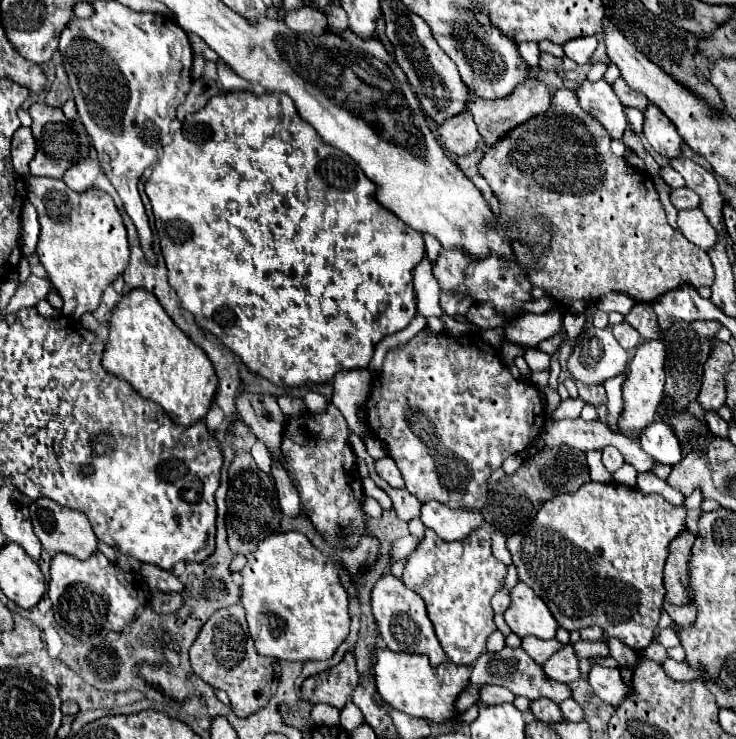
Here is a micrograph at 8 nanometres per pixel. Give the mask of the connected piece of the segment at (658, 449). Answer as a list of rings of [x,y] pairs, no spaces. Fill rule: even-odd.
[[[662,420],[648,424],[638,434],[638,444],[656,462],[662,462],[668,466],[680,462],[680,456],[682,456],[680,440],[676,440],[676,434],[672,432],[672,428],[668,428],[668,424],[664,424]]]

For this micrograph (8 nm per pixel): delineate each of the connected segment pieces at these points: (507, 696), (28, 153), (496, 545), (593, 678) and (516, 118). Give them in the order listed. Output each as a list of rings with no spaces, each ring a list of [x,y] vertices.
[[[486,686],[482,688],[482,696],[480,700],[488,706],[494,706],[494,704],[504,704],[504,702],[514,702],[514,694],[508,690],[508,688],[500,688],[500,686]]]
[[[20,128],[12,140],[12,162],[18,174],[24,178],[30,174],[30,160],[36,154],[36,140],[30,132],[30,128]]]
[[[494,532],[494,534],[492,534],[492,550],[494,550],[494,556],[500,558],[506,566],[512,564],[510,552],[508,552],[508,548],[506,548],[506,538],[504,538],[500,532]]]
[[[594,664],[588,676],[588,684],[604,702],[612,706],[618,706],[626,696],[632,694],[632,686],[622,680],[618,668],[604,668]]]
[[[528,78],[512,96],[506,96],[504,100],[480,100],[472,94],[472,108],[470,114],[474,116],[474,122],[478,126],[478,132],[484,138],[486,146],[494,146],[498,140],[502,140],[510,130],[524,124],[526,120],[544,114],[550,108],[550,92],[538,78]]]

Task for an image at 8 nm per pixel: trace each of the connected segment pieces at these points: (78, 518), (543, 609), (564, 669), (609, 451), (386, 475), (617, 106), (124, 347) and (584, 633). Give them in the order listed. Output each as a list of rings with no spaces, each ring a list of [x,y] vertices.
[[[40,498],[30,504],[30,518],[34,524],[34,532],[40,538],[44,550],[56,552],[56,554],[64,552],[64,554],[76,556],[78,560],[86,560],[98,552],[98,538],[88,522],[88,518],[84,516],[84,512],[64,508],[58,502],[48,500],[48,498]]]
[[[524,582],[512,588],[512,606],[504,612],[504,618],[510,630],[520,638],[536,636],[540,640],[552,640],[556,636],[558,622],[544,600]]]
[[[570,644],[562,646],[556,654],[552,654],[544,664],[542,664],[542,670],[552,678],[552,680],[558,680],[558,682],[574,682],[576,678],[580,678],[578,674],[578,658],[572,650]]]
[[[608,446],[608,448],[604,448],[602,450],[602,464],[606,466],[606,470],[608,472],[616,472],[618,468],[622,468],[624,466],[624,456],[620,454],[620,450],[618,448],[614,448],[614,446]]]
[[[380,458],[376,460],[376,472],[380,478],[384,478],[392,488],[404,488],[404,480],[402,480],[402,474],[396,466],[396,462],[392,458]]]
[[[604,78],[596,82],[584,80],[582,86],[578,88],[578,100],[586,112],[592,112],[604,124],[604,128],[608,128],[612,138],[620,138],[624,134],[626,128],[624,106],[620,104],[612,86]]]
[[[144,288],[130,290],[112,310],[102,366],[126,378],[140,396],[160,404],[180,426],[202,420],[218,388],[208,356],[172,322],[158,298]]]
[[[588,626],[588,628],[582,628],[580,630],[580,636],[582,640],[594,640],[594,642],[600,642],[600,640],[606,640],[606,634],[600,626]]]

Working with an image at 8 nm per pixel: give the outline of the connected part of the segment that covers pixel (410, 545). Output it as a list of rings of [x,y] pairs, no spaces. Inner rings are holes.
[[[414,536],[400,538],[400,540],[398,540],[398,542],[392,546],[392,562],[406,558],[406,556],[408,556],[412,550],[414,550]]]

